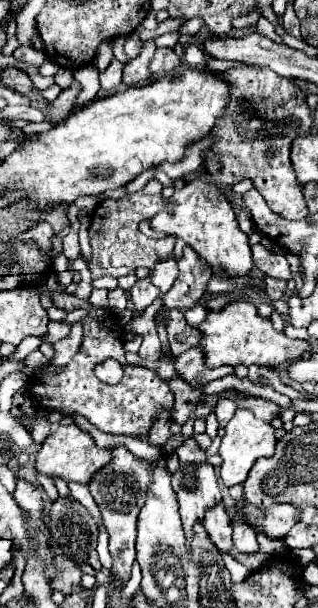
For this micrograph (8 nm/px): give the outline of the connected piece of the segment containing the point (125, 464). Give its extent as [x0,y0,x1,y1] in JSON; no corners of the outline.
[88,446,152,586]

